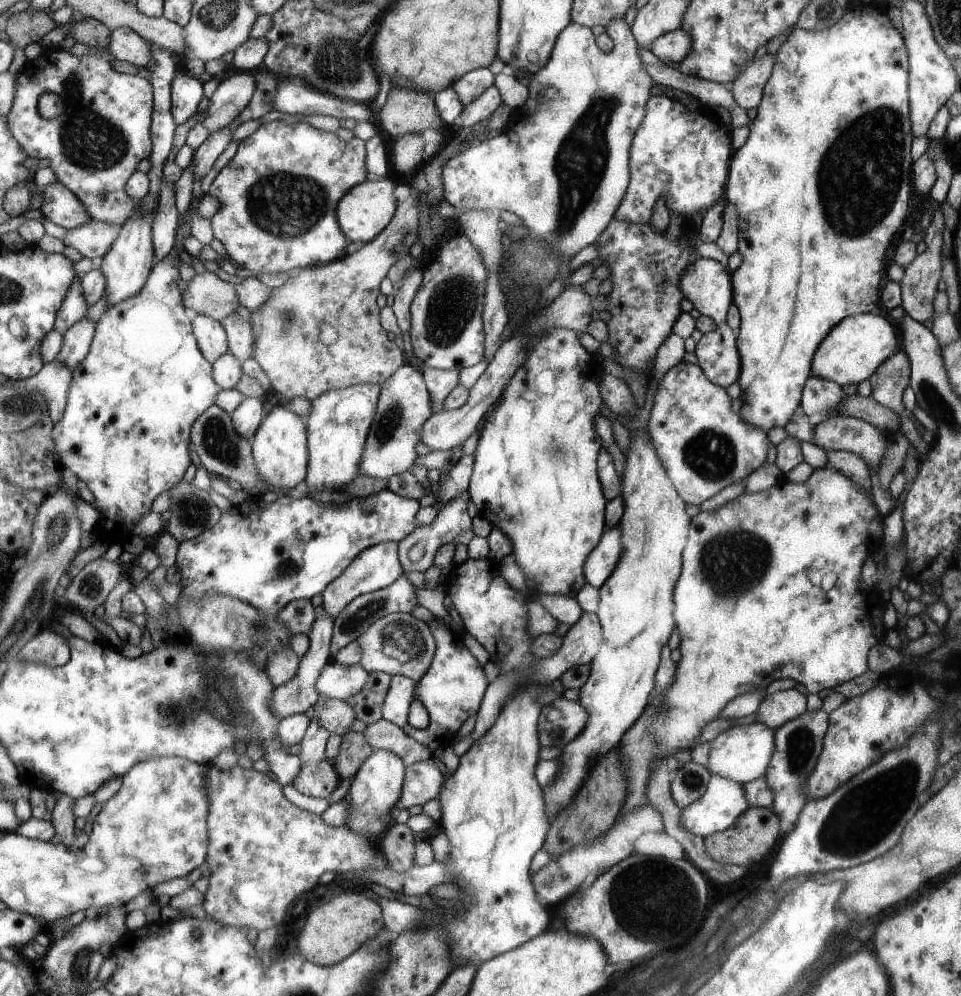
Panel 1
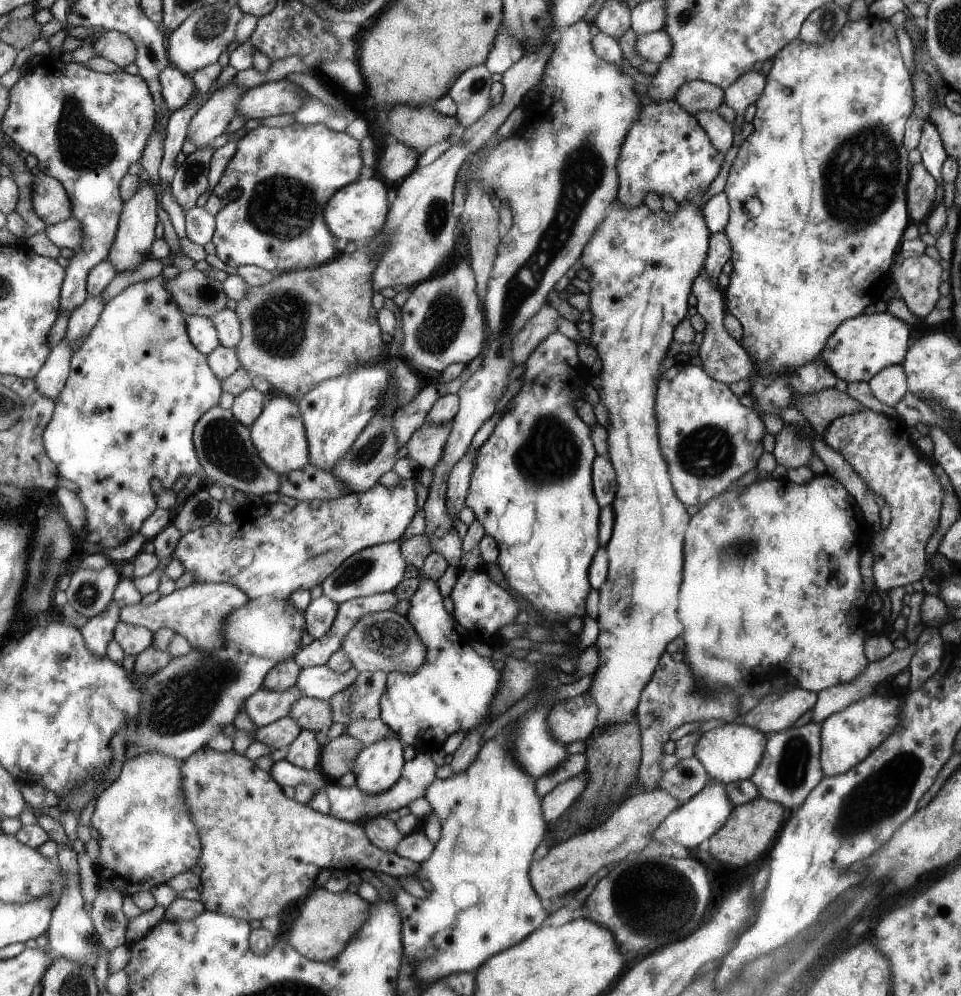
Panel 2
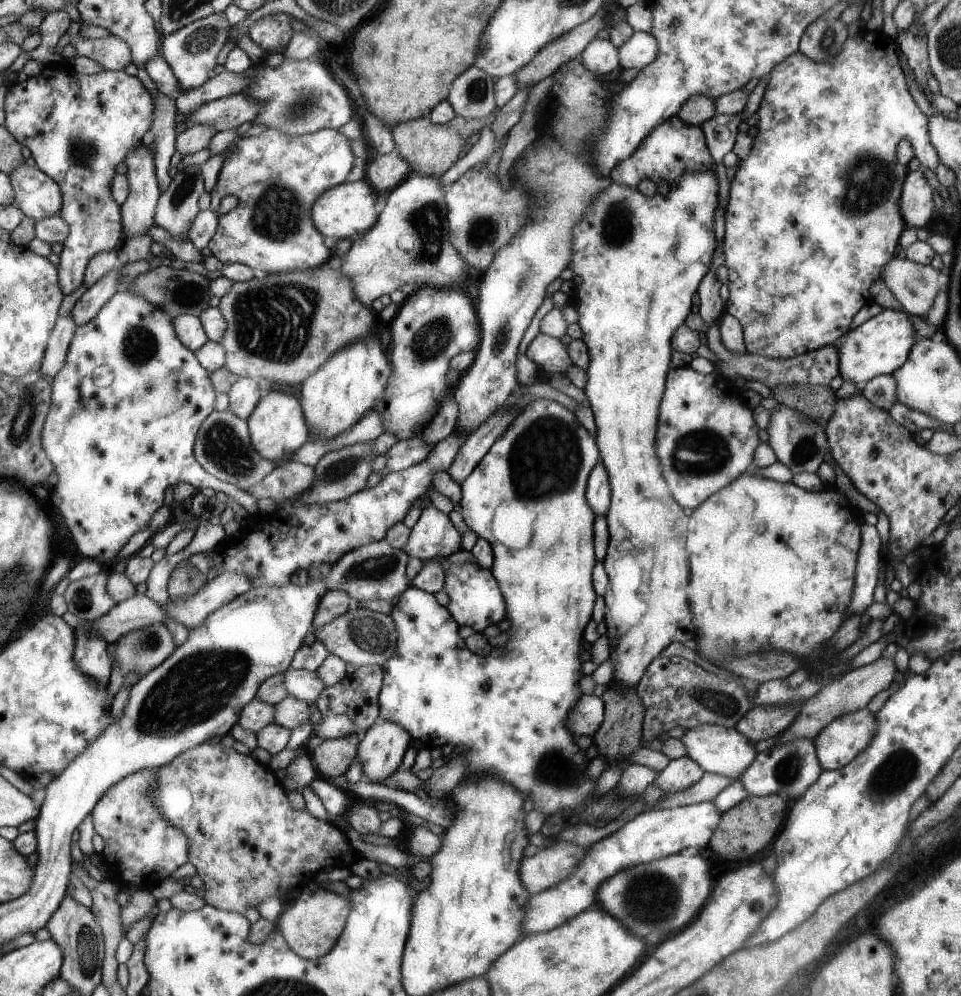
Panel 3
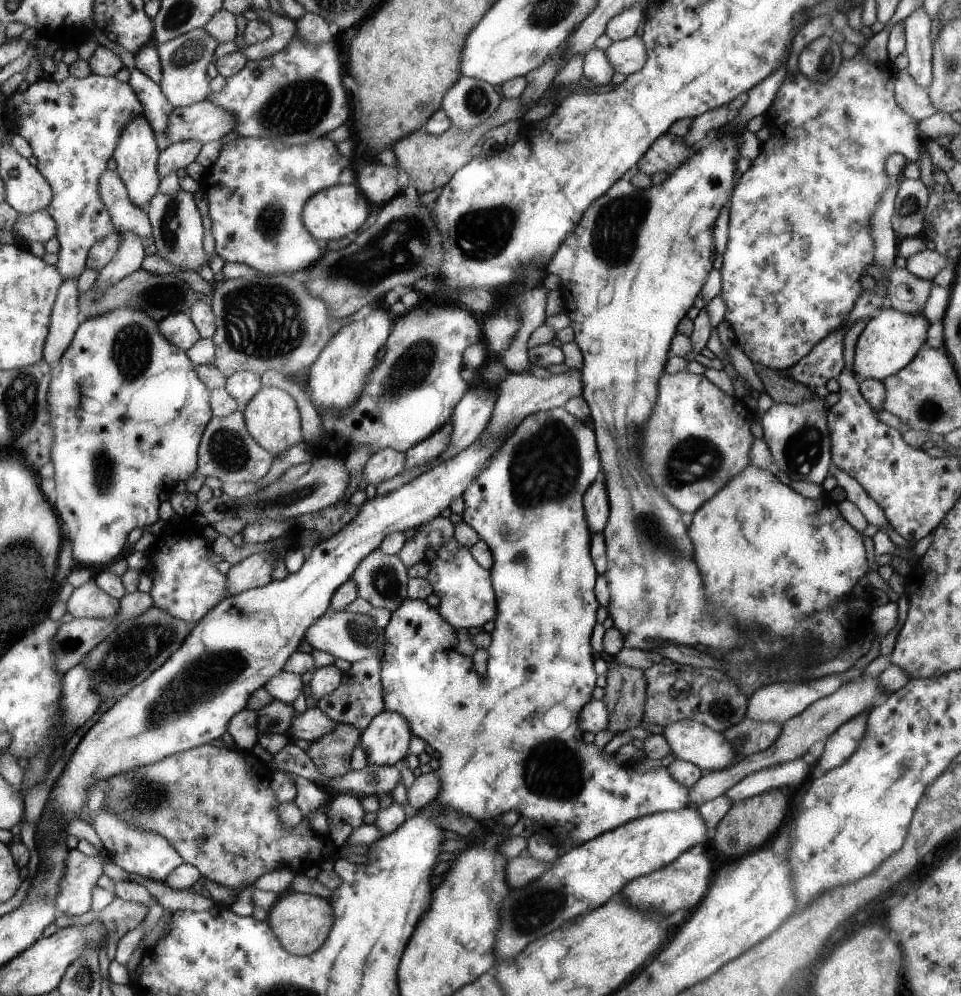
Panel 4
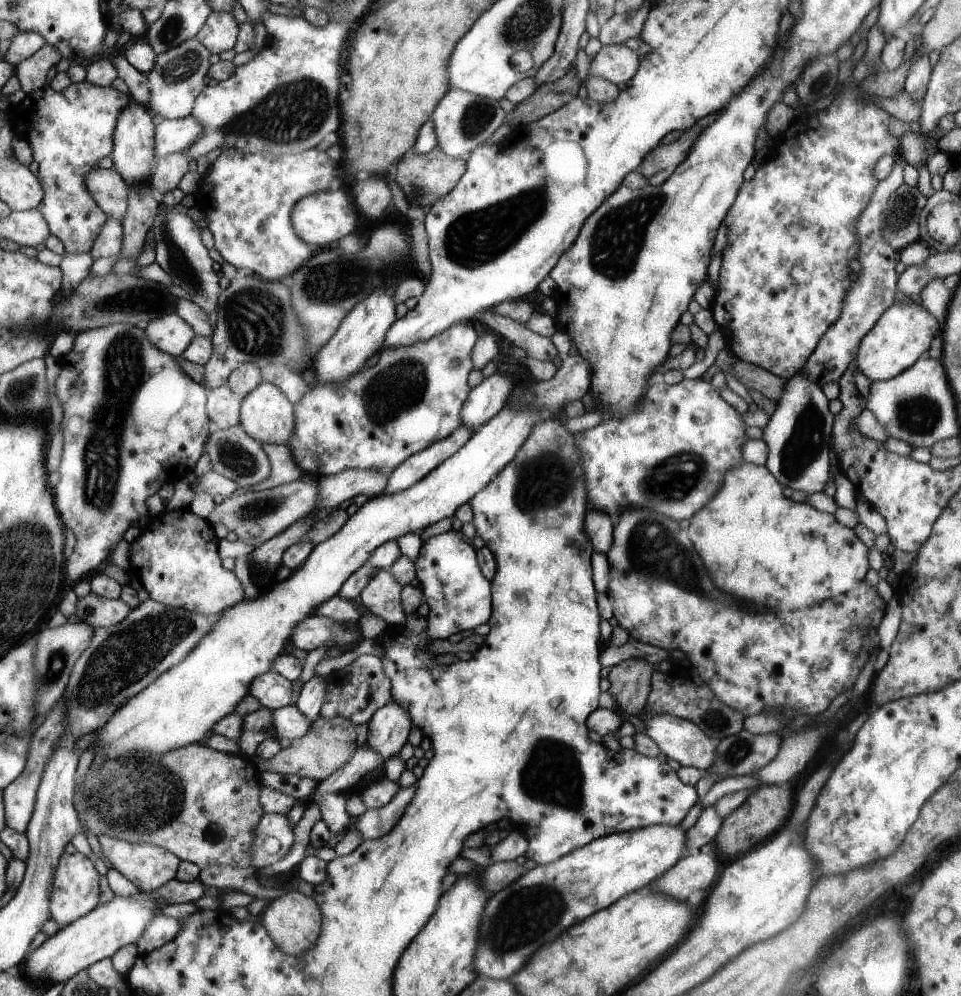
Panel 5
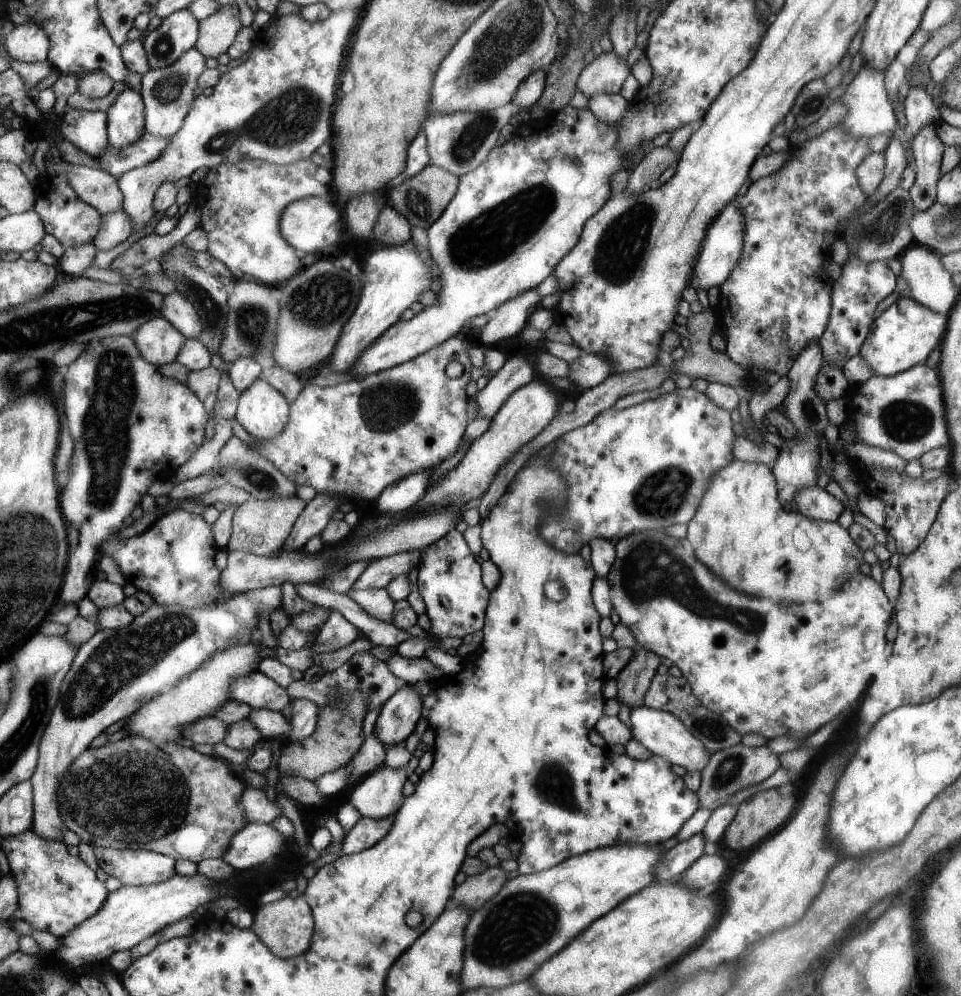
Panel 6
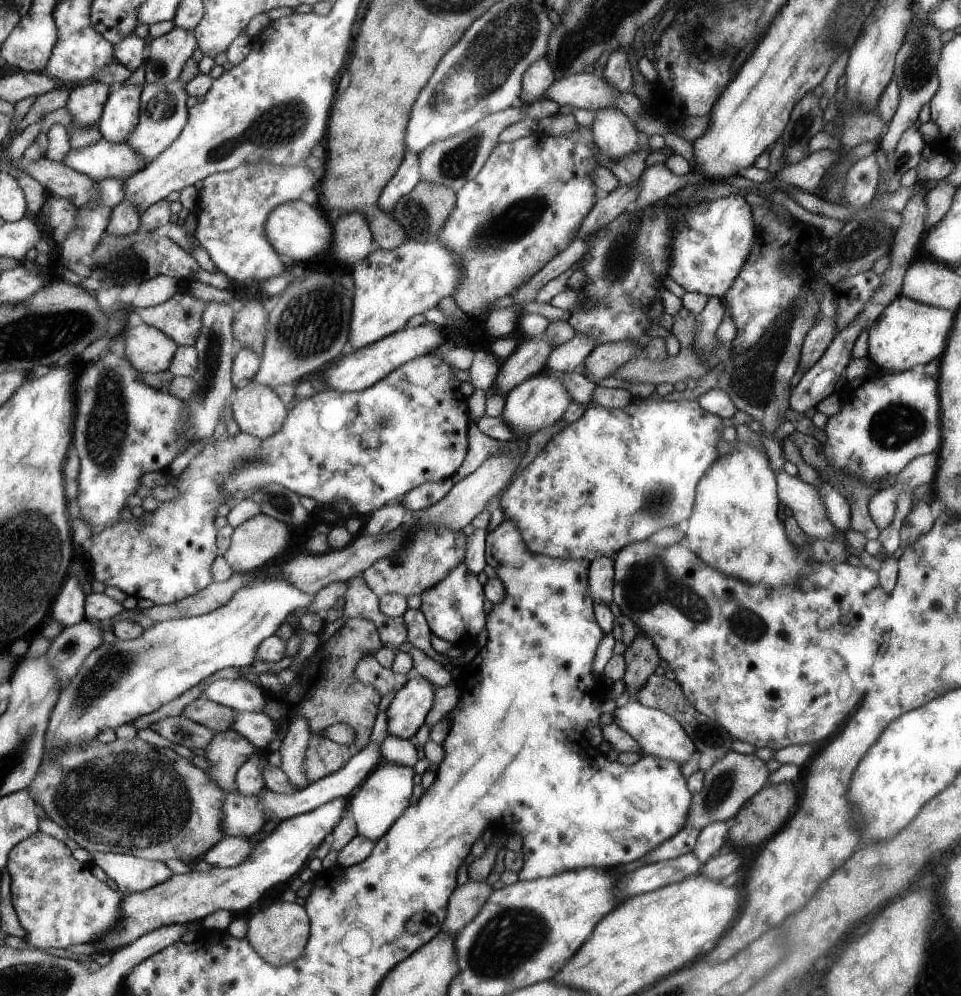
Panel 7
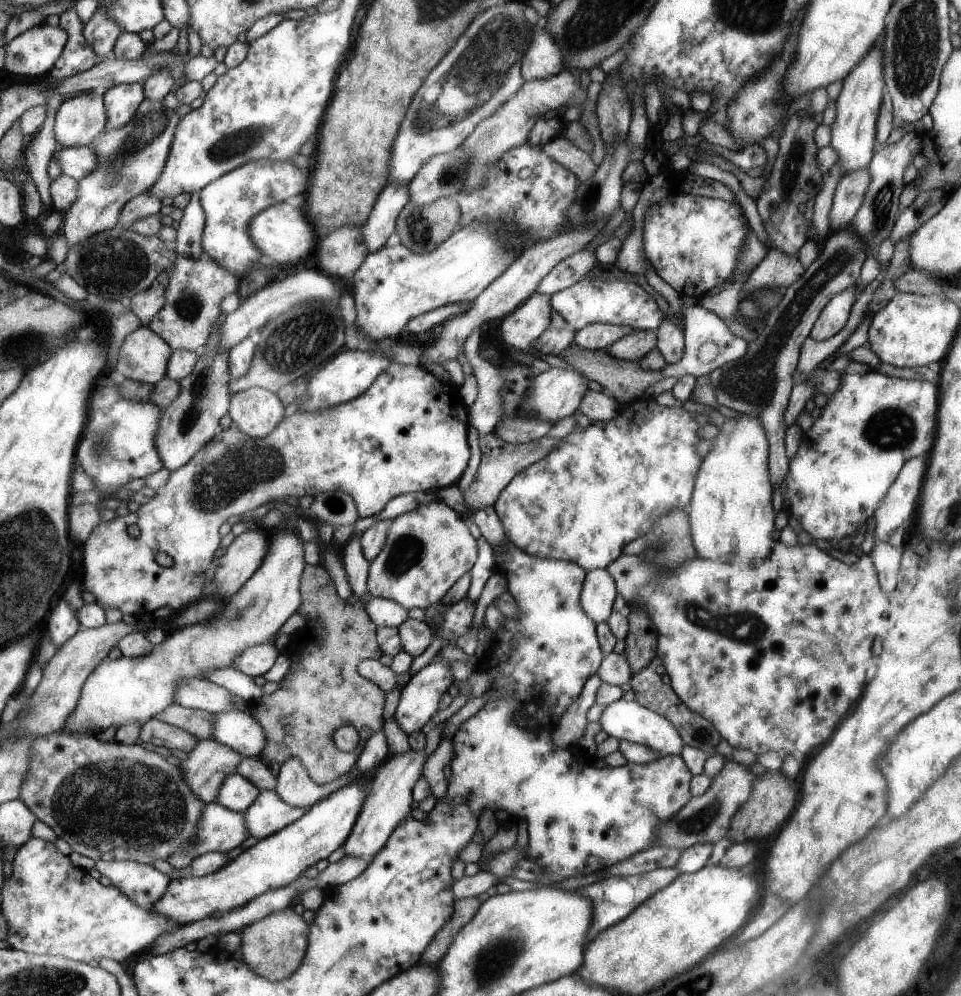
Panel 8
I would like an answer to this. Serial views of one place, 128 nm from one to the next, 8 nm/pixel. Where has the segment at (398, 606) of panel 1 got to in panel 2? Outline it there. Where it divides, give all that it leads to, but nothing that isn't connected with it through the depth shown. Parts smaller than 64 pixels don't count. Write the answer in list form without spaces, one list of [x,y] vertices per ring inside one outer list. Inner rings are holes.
[[[386,591],[367,597],[354,597],[343,602],[338,607],[337,618],[334,619],[330,630],[322,638],[314,639],[308,646],[298,648],[293,659],[301,669],[326,665],[331,654],[341,648],[344,637],[363,616],[380,611],[390,611],[396,607],[399,601],[394,591]]]

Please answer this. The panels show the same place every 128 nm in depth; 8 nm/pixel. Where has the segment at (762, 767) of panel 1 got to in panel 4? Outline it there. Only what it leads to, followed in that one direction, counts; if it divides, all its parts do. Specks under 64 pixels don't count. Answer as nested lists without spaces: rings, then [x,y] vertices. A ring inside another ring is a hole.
[[[692,719],[668,725],[662,735],[674,754],[674,761],[690,761],[704,772],[727,769],[737,756],[737,749],[723,732]]]

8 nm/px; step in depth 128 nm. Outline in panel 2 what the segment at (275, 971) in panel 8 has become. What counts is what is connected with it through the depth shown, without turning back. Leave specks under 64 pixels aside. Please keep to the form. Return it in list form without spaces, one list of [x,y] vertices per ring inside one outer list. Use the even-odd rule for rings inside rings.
[[[324,887],[314,889],[304,900],[300,908],[300,916],[296,918],[290,934],[286,937],[288,942],[302,956],[309,958],[313,963],[324,963],[337,958],[345,950],[349,940],[361,929],[369,919],[371,904],[362,899],[358,893],[331,893]]]

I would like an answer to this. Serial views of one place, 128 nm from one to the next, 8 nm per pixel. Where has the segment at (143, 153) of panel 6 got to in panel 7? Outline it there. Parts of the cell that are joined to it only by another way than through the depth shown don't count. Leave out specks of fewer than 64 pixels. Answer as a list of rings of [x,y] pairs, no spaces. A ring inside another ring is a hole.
[[[108,139],[72,148],[64,161],[97,181],[112,177],[127,178],[145,167],[143,158],[128,143],[113,143]]]

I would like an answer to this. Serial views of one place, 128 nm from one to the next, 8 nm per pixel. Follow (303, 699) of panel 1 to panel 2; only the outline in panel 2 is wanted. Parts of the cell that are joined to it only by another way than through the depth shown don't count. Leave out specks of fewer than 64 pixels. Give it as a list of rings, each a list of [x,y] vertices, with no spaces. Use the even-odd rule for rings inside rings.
[[[326,595],[310,601],[305,610],[307,620],[305,630],[314,636],[315,639],[322,638],[333,626],[337,618],[338,605]],[[294,684],[285,691],[271,691],[265,686],[256,691],[246,702],[250,718],[258,727],[266,726],[291,712],[293,704],[304,697]]]

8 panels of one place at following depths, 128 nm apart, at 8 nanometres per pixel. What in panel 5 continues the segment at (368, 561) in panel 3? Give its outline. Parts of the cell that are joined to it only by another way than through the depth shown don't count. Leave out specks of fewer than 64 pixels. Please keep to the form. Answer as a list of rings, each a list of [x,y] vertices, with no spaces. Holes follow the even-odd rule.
[[[379,568],[358,600],[372,614],[382,616],[388,625],[404,624],[406,613],[401,603],[403,584],[389,569]]]

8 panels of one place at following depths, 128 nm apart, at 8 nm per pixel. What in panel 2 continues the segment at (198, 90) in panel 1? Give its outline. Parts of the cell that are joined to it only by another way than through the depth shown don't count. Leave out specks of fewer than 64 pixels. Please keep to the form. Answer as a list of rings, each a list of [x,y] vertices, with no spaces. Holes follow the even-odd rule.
[[[172,64],[160,73],[159,81],[162,85],[162,94],[167,104],[167,110],[170,113],[182,108],[197,90],[192,77]]]

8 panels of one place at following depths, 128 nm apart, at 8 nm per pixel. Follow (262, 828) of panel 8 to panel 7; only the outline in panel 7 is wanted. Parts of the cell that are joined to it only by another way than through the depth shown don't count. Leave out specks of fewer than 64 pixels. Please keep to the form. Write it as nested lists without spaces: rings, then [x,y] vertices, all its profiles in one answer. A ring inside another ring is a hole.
[[[369,741],[369,743],[357,755],[354,755],[348,763],[332,775],[325,776],[317,781],[311,782],[306,788],[285,795],[284,793],[266,792],[259,797],[259,805],[264,811],[267,822],[272,818],[284,819],[314,810],[336,797],[350,798],[358,789],[361,782],[382,762],[381,746]]]

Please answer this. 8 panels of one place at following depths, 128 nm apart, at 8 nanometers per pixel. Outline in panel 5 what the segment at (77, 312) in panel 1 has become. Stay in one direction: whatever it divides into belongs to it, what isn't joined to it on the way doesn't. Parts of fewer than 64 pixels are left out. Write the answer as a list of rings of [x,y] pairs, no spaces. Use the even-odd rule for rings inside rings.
[[[88,81],[82,84],[72,83],[65,92],[56,92],[54,88],[45,87],[27,95],[24,101],[13,105],[10,110],[16,122],[17,132],[28,138],[35,149],[35,161],[41,166],[39,176],[45,185],[46,198],[39,209],[48,219],[53,234],[66,244],[68,253],[92,252],[111,218],[102,205],[98,204],[94,193],[90,192],[87,180],[89,173],[98,167],[100,161],[114,153],[115,135],[122,108],[126,108],[126,104],[130,103],[129,95],[114,87],[102,88]]]

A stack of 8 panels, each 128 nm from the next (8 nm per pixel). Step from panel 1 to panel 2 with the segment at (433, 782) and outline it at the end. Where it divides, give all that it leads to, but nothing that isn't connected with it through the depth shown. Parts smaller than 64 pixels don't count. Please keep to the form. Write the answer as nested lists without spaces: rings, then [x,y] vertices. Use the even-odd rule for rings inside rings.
[[[426,750],[417,752],[413,759],[406,761],[404,776],[398,779],[398,782],[389,791],[379,795],[365,793],[356,786],[342,787],[338,782],[327,780],[324,787],[330,800],[329,815],[351,823],[362,823],[374,817],[386,816],[388,813],[400,810],[403,806],[408,806],[416,798],[425,796],[428,785],[436,779],[436,770],[438,767],[432,761],[431,751]]]

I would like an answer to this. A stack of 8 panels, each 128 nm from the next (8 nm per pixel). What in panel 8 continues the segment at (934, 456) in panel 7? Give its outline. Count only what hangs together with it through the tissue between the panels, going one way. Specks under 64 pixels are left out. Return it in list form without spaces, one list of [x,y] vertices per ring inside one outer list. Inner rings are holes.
[[[928,454],[908,459],[900,469],[898,478],[878,503],[874,511],[876,541],[888,543],[892,531],[902,524],[905,526],[910,517],[914,516],[914,502],[921,494],[928,460]]]

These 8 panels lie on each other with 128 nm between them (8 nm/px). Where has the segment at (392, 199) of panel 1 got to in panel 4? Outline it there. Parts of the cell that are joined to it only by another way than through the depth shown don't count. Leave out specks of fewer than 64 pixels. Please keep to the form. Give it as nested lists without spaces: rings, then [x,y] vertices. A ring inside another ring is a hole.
[[[356,182],[347,185],[334,185],[325,190],[318,191],[308,200],[302,211],[302,220],[306,228],[313,233],[314,237],[330,244],[336,242],[350,232],[360,231],[360,226],[366,222],[370,214],[370,204],[363,194],[360,194]]]

